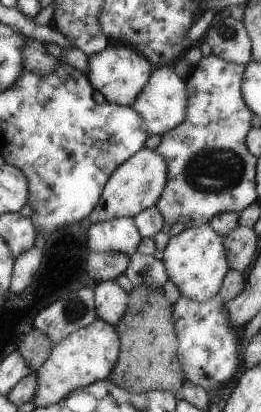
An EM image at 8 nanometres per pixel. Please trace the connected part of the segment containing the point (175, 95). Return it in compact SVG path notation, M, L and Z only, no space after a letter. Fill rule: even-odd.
M158 65L154 67L144 89L140 89L138 97L132 101L130 109L144 119L146 133L149 136L154 134L162 136L186 119L186 99L188 99L186 82L174 72L173 65Z

